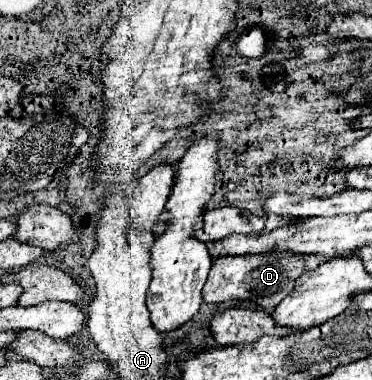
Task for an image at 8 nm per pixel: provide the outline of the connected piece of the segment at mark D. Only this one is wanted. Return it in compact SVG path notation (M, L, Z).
M268 253L254 257L214 257L208 281L202 289L202 297L206 303L220 303L230 299L248 299L258 307L272 311L288 291L292 291L292 283L304 271L320 265L316 255L290 255L290 253Z

